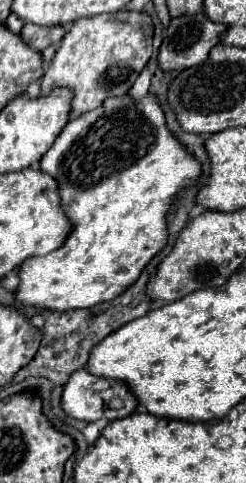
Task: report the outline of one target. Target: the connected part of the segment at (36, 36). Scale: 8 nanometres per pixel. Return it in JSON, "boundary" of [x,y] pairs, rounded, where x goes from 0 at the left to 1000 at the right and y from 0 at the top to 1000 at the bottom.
{"boundary":[[[110,48],[85,64],[85,77],[134,101],[175,106],[199,93],[240,93],[240,81],[256,81],[264,64],[264,56],[142,56],[134,48]]]}

